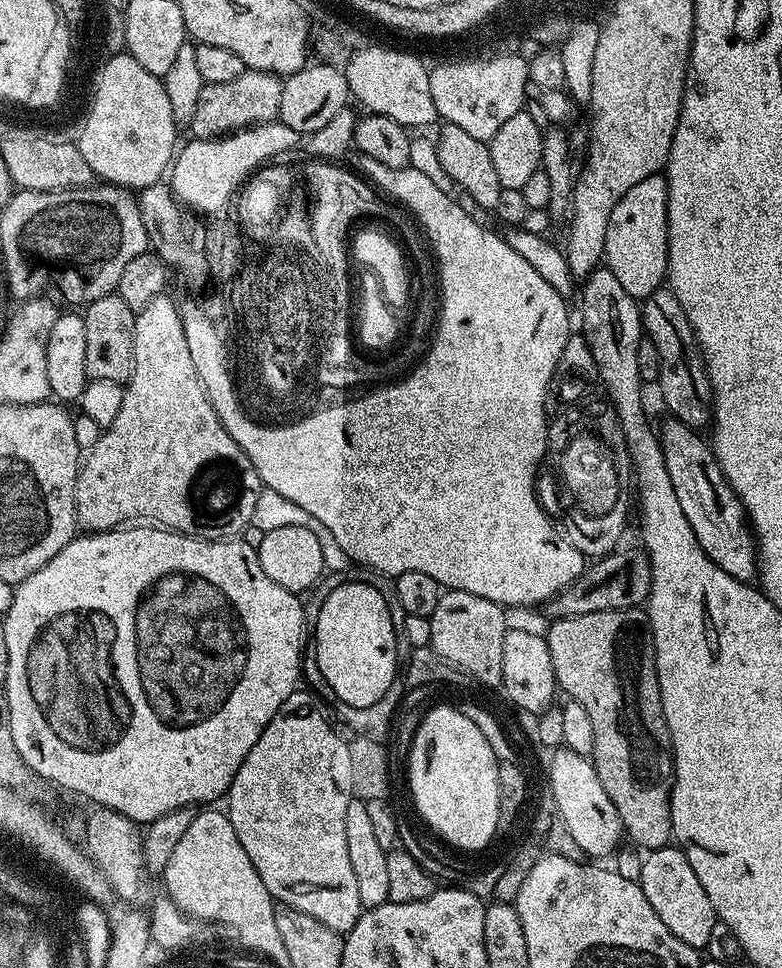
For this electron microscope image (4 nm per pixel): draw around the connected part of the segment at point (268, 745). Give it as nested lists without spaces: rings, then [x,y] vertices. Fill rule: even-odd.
[[[303,690],[293,692],[290,699],[281,706],[280,713],[268,723],[266,730],[262,730],[258,742],[254,742],[254,750],[250,750],[250,754],[246,754],[242,766],[238,766],[238,774],[234,774],[234,782],[228,787],[226,793],[226,801],[228,800],[226,815],[234,826],[234,834],[238,834],[238,842],[242,842],[242,850],[246,850],[246,854],[250,854],[250,862],[254,862],[254,870],[258,870],[258,874],[262,878],[266,890],[272,895],[273,901],[290,908],[297,908],[302,914],[310,914],[310,918],[318,918],[318,922],[330,926],[330,930],[341,934],[350,931],[354,922],[358,922],[362,911],[362,905],[358,898],[358,881],[354,878],[354,869],[350,866],[350,854],[346,851],[346,806],[350,806],[353,798],[354,769],[350,758],[349,741],[343,740],[332,729],[331,722],[316,709],[311,694],[303,692]]]

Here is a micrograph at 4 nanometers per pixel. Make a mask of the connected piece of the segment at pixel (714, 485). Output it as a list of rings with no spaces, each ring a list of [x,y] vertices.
[[[668,418],[664,425],[659,425],[658,435],[670,483],[674,485],[674,494],[678,494],[686,522],[690,522],[690,530],[694,530],[694,538],[698,538],[698,546],[702,546],[704,553],[735,580],[751,581],[758,572],[756,542],[746,523],[744,503],[728,485],[709,441],[705,437],[703,440],[697,429],[675,418]]]

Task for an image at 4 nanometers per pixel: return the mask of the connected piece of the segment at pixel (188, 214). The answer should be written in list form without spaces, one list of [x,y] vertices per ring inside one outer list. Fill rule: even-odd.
[[[164,182],[139,189],[138,199],[142,226],[146,226],[151,251],[159,254],[169,269],[176,271],[177,268],[184,275],[186,283],[206,283],[208,280],[208,232],[200,221],[203,219],[193,209],[181,204],[175,192]]]

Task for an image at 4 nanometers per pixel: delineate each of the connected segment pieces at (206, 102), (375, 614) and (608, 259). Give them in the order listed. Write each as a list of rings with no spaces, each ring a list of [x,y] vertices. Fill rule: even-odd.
[[[245,70],[231,82],[205,84],[202,94],[198,94],[198,106],[194,106],[191,135],[201,140],[214,140],[230,136],[242,128],[251,128],[254,124],[267,124],[280,115],[282,86],[284,80],[274,72],[254,72]]]
[[[360,580],[340,584],[321,602],[320,613],[316,616],[316,668],[340,704],[369,708],[388,693],[392,684],[397,683],[396,636],[398,640],[398,624],[392,621],[388,600],[372,584],[363,584]]]
[[[663,175],[642,178],[638,186],[626,190],[614,206],[614,214],[610,214],[610,222],[606,226],[606,246],[603,263],[622,282],[622,290],[642,302],[652,292],[657,292],[665,283],[668,275],[668,182]]]

